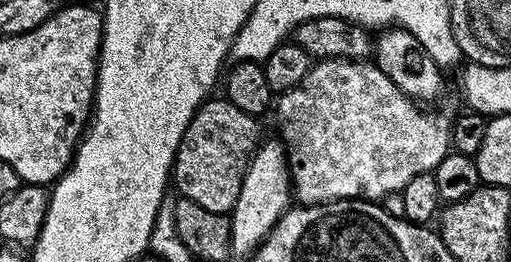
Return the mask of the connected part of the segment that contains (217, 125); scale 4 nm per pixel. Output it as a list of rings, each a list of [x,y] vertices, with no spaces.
[[[223,97],[209,98],[194,113],[176,150],[170,176],[174,187],[185,199],[210,209],[210,213],[228,215],[238,201],[244,174],[262,142],[257,116],[242,113],[238,105]]]

